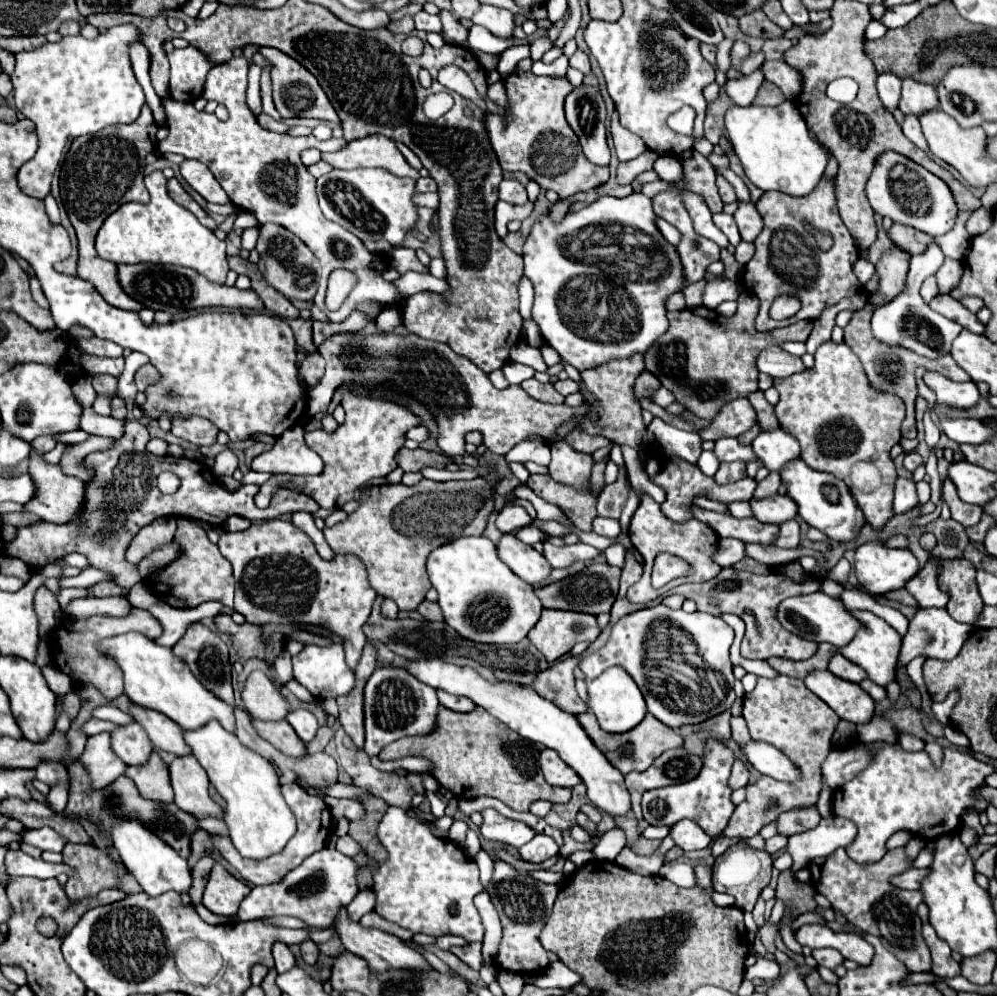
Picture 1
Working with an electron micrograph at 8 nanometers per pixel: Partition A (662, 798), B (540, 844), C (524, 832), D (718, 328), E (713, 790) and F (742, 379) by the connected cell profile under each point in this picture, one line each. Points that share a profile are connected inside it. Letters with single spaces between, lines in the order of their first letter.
A E
B
C
D F

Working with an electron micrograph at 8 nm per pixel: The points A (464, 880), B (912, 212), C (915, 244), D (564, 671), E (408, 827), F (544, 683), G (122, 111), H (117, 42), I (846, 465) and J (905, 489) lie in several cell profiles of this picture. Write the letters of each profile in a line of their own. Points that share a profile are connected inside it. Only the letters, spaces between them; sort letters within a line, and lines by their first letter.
A E
B
C
D F
G H
I
J

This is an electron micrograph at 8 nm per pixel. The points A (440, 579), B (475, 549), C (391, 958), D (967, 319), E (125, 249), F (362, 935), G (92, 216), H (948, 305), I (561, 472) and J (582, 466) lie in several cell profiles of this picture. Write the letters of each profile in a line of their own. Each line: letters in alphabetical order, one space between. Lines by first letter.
A B
C F
D H
E
G
I J

